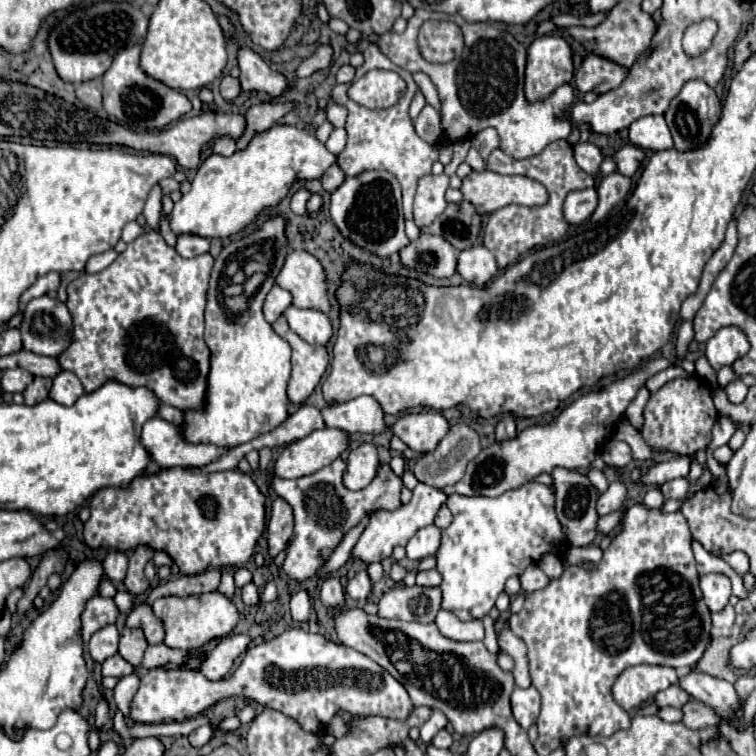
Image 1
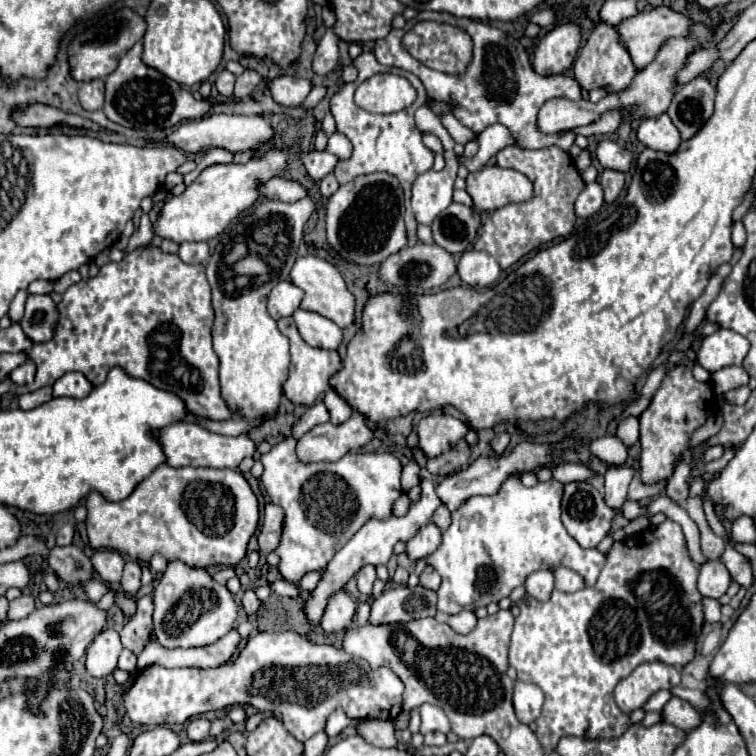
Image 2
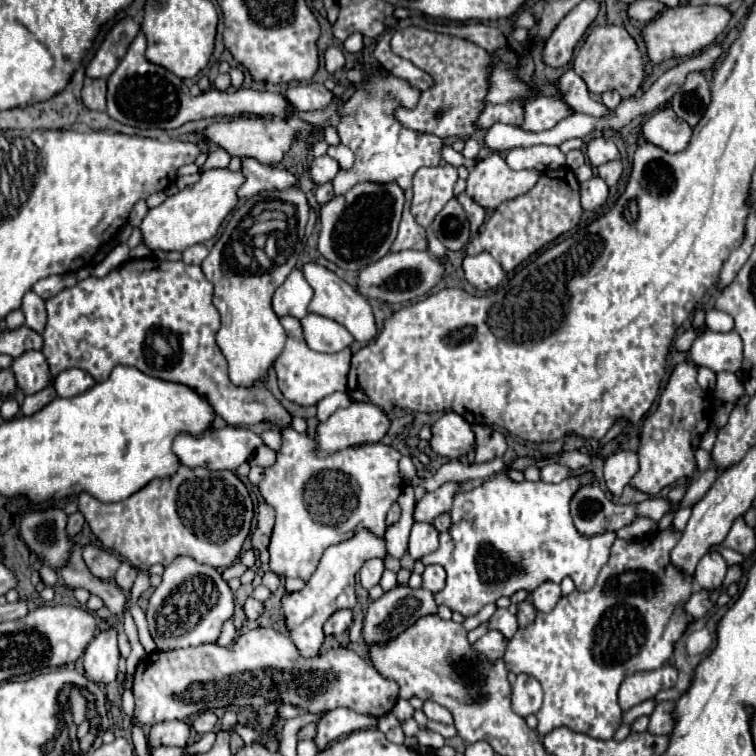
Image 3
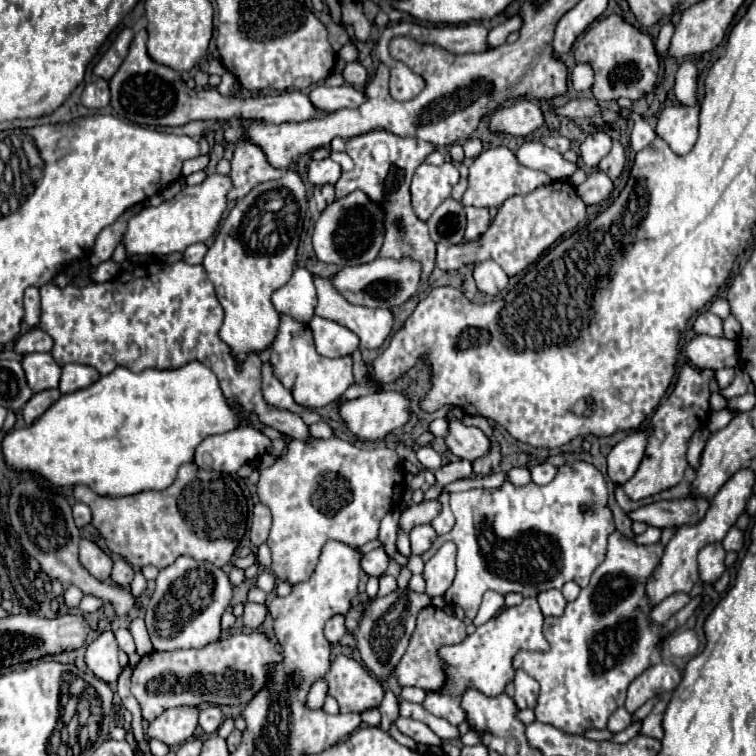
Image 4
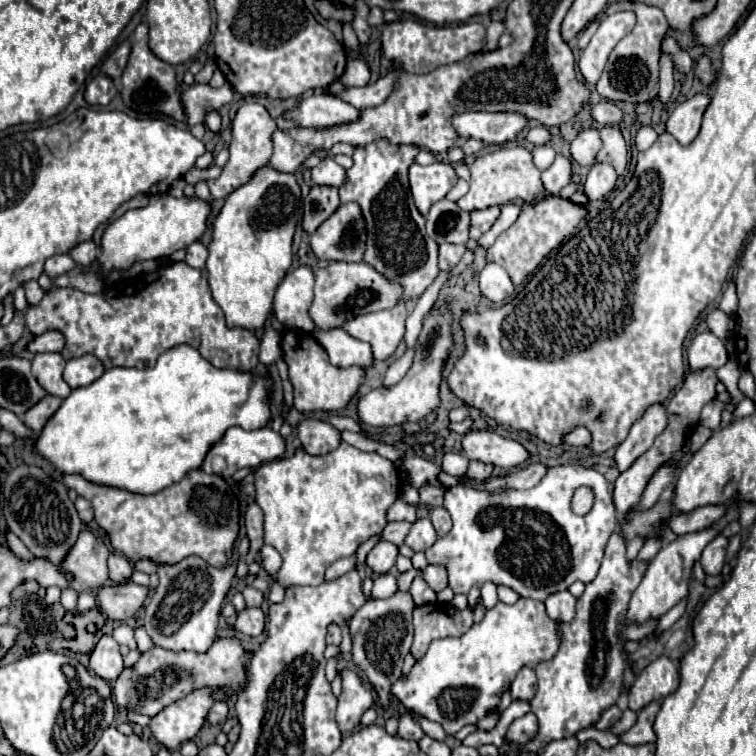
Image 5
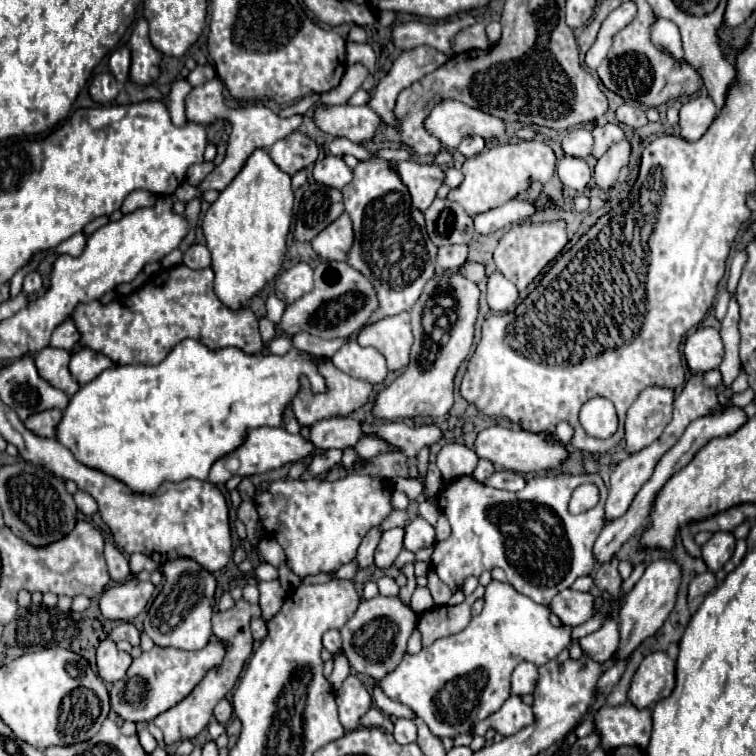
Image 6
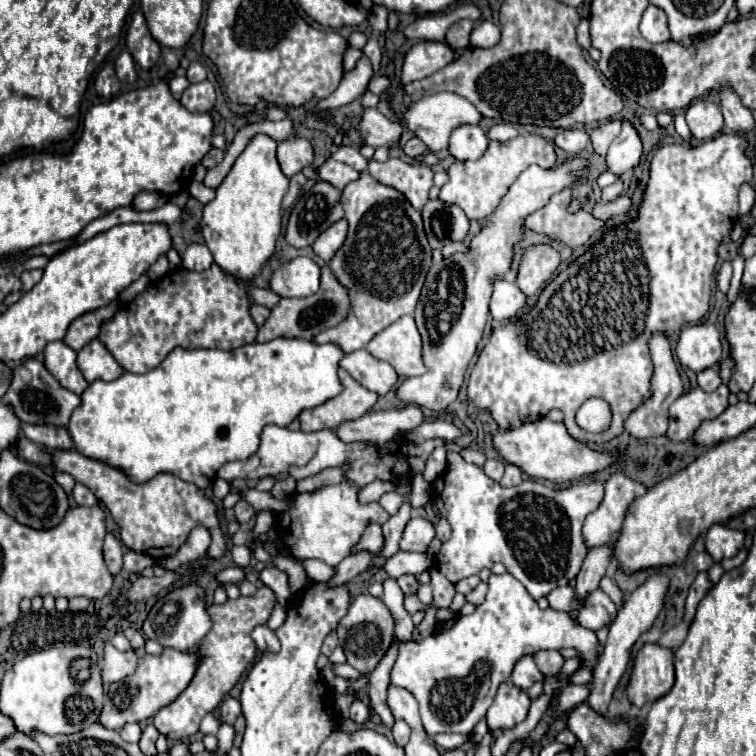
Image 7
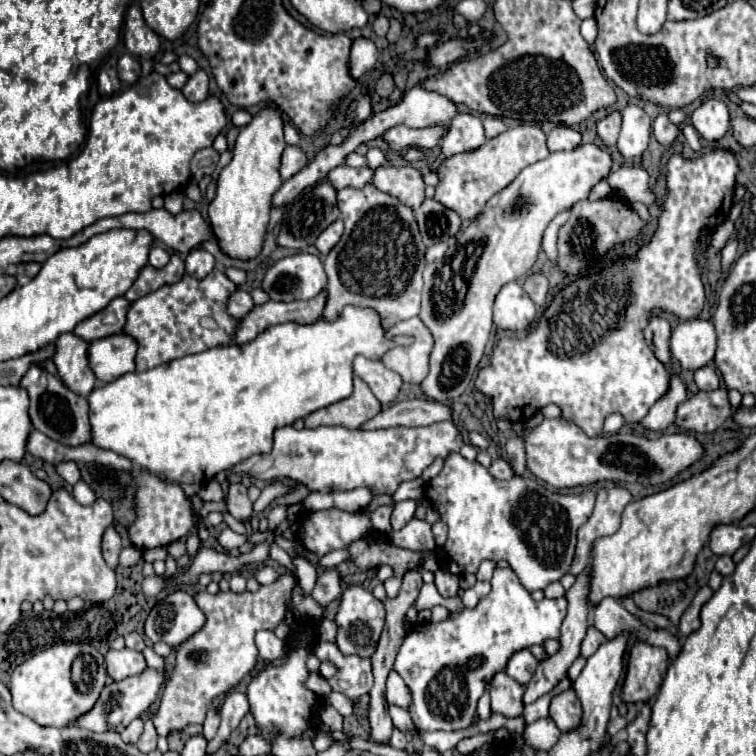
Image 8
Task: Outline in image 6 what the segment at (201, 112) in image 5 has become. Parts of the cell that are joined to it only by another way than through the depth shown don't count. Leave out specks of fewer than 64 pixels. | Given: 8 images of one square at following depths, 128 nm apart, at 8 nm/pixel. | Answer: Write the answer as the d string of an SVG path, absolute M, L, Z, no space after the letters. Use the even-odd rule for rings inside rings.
M178 80L178 82L172 84L172 90L170 90L170 116L172 116L172 122L176 126L184 126L188 122L186 112L184 112L184 100L190 94L190 90L192 90L192 86L186 80Z

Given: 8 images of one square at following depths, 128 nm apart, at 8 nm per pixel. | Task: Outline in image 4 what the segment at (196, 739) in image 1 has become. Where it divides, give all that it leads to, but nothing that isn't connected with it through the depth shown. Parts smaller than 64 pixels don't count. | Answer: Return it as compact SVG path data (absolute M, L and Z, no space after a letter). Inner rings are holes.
M204 706L200 710L200 716L198 716L198 726L206 734L214 734L218 730L218 726L222 724L222 720L224 720L224 714L218 706Z

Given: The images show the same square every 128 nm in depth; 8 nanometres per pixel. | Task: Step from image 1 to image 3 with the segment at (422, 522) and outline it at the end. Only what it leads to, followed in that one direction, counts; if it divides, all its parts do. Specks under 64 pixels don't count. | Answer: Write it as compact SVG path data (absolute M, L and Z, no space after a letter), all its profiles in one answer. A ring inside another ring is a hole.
M360 530L350 540L330 546L324 552L316 572L312 574L312 578L308 580L304 590L292 592L282 598L282 610L286 616L290 638L294 640L294 644L298 646L302 656L316 656L318 654L318 650L324 642L322 626L330 618L332 612L336 612L340 608L354 608L356 606L356 594L352 588L354 588L354 576L360 570L360 566L370 558L386 558L386 554L388 552L386 552L384 538L372 534L370 530Z

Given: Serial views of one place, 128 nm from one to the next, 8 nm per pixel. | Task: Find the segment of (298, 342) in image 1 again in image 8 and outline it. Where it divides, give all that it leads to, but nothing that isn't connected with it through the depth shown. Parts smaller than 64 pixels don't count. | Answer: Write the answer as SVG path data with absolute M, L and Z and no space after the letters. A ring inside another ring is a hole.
M354 378L354 392L326 408L320 408L304 418L306 428L318 426L344 426L344 428L358 428L366 420L374 418L380 412L378 398L370 392L370 388L360 380Z

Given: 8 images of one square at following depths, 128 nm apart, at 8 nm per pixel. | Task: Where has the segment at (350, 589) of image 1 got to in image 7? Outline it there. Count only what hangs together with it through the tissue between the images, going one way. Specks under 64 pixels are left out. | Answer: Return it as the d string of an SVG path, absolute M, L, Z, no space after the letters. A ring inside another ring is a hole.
M404 502L402 508L398 510L396 516L392 516L382 528L384 528L384 546L382 550L378 552L380 558L392 558L400 548L398 548L398 542L402 538L402 532L404 532L404 526L408 524L410 520L410 504Z

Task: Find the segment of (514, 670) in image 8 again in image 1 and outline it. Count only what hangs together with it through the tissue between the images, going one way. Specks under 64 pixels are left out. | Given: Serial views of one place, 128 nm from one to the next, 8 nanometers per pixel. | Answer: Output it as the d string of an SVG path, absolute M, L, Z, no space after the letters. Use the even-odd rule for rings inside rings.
M534 686L530 688L514 688L512 692L512 714L516 718L516 722L528 730L538 714L540 714L540 696L538 696L538 690Z

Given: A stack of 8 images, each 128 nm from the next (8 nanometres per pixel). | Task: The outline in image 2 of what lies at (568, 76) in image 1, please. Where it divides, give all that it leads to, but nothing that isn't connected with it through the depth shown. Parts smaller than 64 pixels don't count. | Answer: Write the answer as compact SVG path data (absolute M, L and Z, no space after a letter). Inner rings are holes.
M560 24L550 30L534 48L532 68L540 76L566 74L580 46L580 30L574 24Z

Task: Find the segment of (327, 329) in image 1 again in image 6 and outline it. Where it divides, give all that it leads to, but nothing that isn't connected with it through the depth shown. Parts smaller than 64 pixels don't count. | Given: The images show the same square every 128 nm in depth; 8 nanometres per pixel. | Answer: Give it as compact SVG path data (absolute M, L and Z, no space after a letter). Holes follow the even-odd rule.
M346 340L342 344L342 348L330 360L342 372L346 372L354 378L368 380L372 384L384 382L384 378L388 374L384 356L376 348L372 348L372 346L364 348L354 340Z

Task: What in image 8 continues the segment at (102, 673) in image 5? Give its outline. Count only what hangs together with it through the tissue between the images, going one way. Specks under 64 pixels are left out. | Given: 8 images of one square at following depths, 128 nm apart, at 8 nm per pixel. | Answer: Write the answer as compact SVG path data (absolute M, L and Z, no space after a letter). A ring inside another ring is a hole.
M110 648L104 660L106 660L108 676L116 682L124 680L128 676L136 676L146 668L146 660L144 660L142 652L130 650L130 648L124 648L124 650L112 650Z

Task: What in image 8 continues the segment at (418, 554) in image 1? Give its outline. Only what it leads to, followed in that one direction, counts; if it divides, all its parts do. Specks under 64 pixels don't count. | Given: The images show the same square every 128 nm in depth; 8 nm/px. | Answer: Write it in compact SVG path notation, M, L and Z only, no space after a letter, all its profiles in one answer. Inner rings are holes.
M412 518L402 530L390 532L390 544L398 548L406 548L412 552L426 552L426 550L436 550L432 528L426 520Z

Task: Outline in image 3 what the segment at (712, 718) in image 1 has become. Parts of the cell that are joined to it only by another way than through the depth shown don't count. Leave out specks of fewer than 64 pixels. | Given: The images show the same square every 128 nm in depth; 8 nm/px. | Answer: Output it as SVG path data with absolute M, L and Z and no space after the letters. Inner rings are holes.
M660 702L650 714L648 732L652 734L670 734L674 730L674 702Z

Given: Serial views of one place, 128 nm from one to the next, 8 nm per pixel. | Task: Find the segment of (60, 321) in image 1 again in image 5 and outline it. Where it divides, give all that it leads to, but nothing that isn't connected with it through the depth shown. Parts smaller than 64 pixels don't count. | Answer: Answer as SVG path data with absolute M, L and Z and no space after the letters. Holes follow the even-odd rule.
M36 280L26 282L24 290L26 290L26 300L28 300L28 306L36 306L36 304L38 304L38 300L42 300L42 288L38 286L38 282L36 282Z

